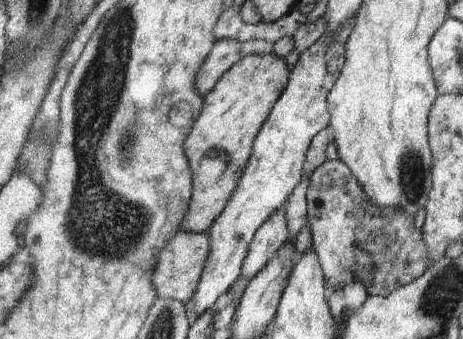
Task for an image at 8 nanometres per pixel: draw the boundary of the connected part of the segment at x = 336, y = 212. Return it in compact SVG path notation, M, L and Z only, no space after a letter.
M339 158L326 159L320 166L311 170L305 190L305 203L310 231L310 250L317 258L326 290L343 290L352 281L358 281L368 295L385 297L399 286L418 278L430 263L421 231L413 225L413 216L402 209L376 207Z

